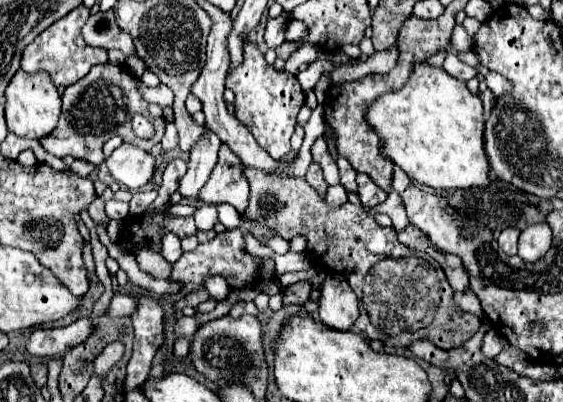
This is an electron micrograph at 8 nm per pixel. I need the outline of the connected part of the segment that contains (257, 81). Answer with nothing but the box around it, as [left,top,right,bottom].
[226,40,304,160]

